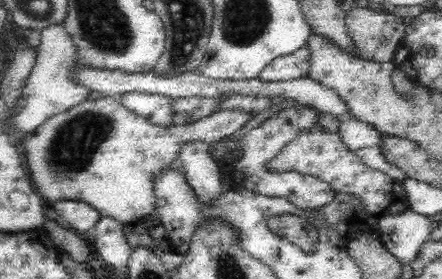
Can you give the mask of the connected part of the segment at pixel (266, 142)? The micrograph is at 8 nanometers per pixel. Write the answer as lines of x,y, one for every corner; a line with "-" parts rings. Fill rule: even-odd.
303,107
283,109
278,115
269,117
260,126
246,132
239,140
241,158
233,164
233,171
242,176
238,187
261,193
267,197
284,197
296,208
305,211
317,210
321,206
330,204
336,193
325,181
311,175
301,174
297,170
277,172
277,170
271,170
267,167
267,164
297,136
299,128
307,128
307,126
313,126
317,123
317,115
313,109
303,109

